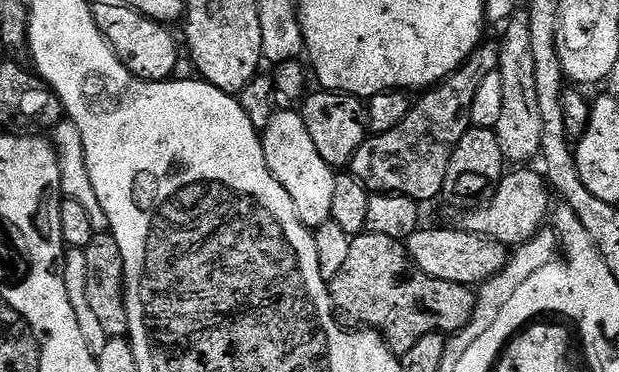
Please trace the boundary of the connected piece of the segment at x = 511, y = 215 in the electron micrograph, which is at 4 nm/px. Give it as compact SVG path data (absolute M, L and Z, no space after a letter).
M514 168L505 175L494 194L478 207L477 210L468 210L461 215L461 229L467 230L470 234L479 234L485 238L496 240L500 245L507 248L517 248L531 238L537 236L551 213L550 198L551 191L548 183L541 173L530 168Z

